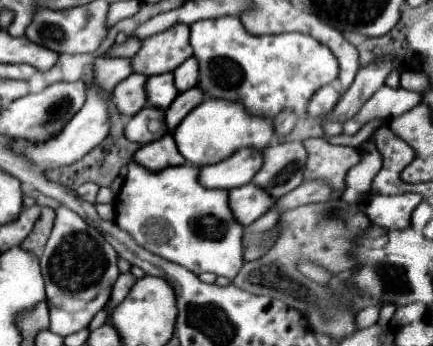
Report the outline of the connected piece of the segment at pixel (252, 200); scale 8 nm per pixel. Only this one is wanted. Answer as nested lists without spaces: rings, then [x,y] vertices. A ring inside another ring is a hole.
[[[252,182],[230,190],[230,208],[236,220],[244,226],[250,226],[254,220],[266,214],[274,206],[274,202],[276,198],[272,198],[268,192]]]

